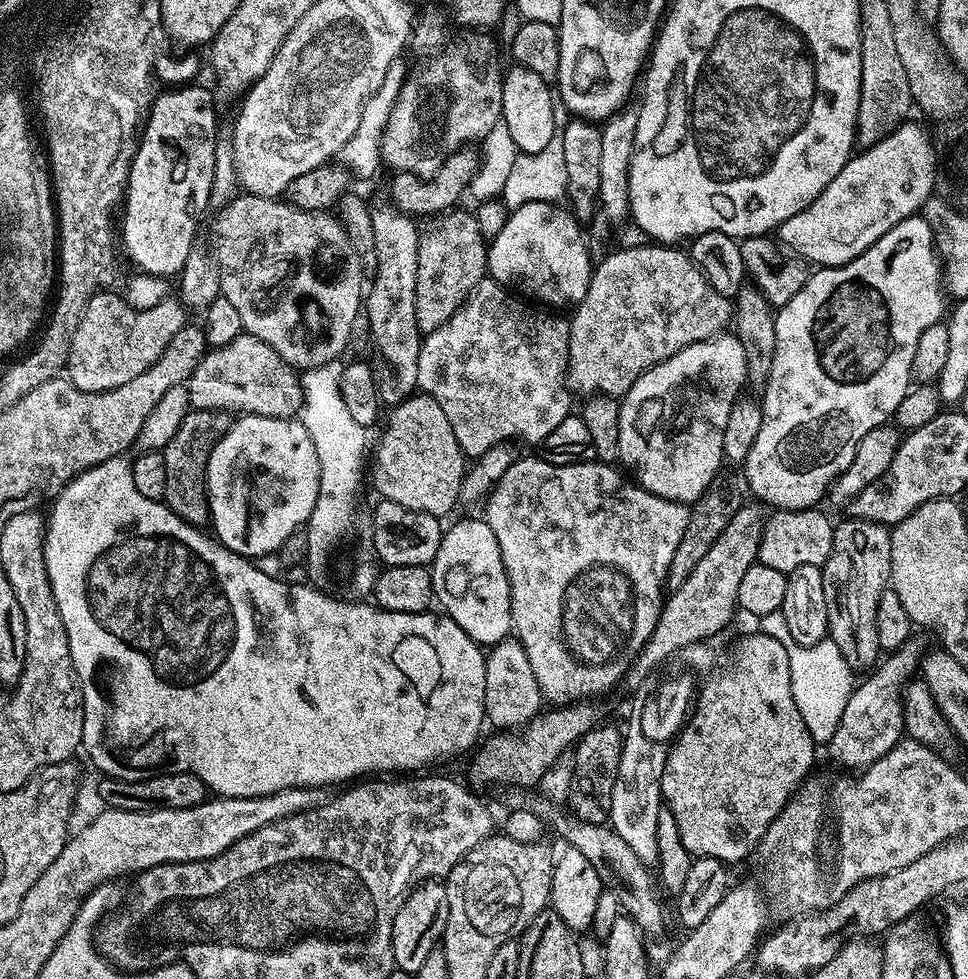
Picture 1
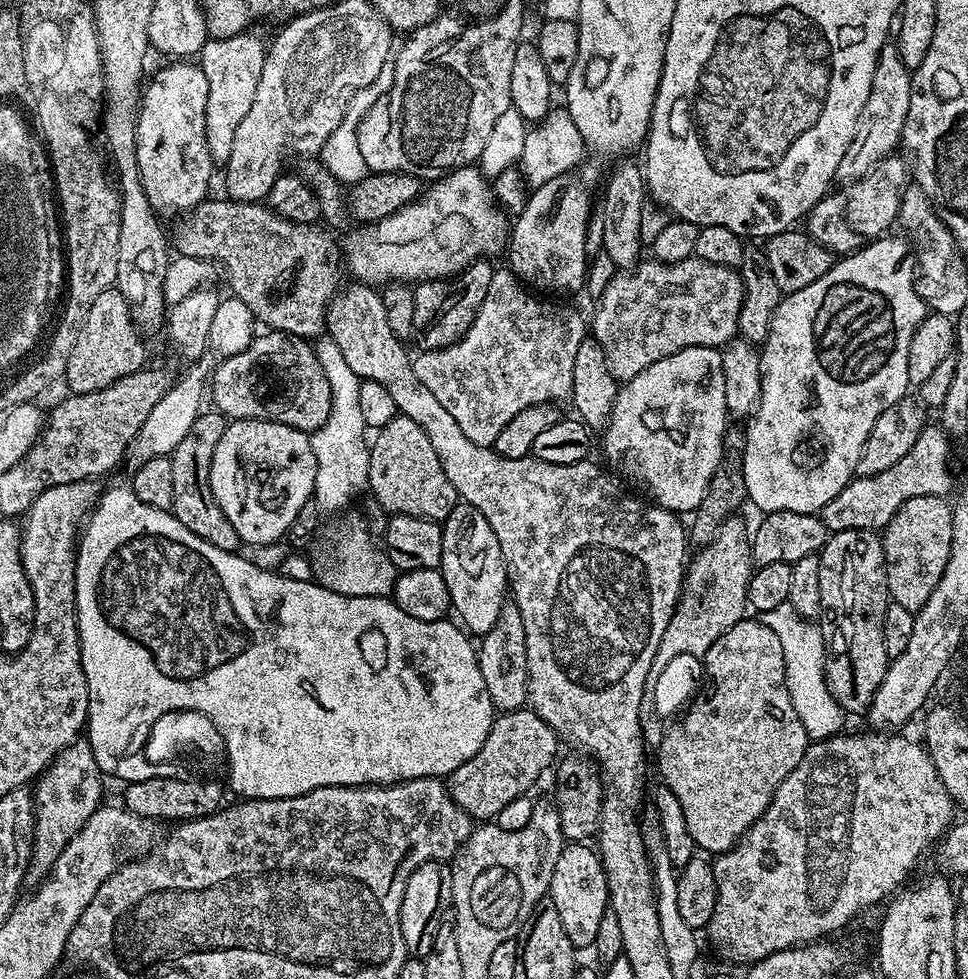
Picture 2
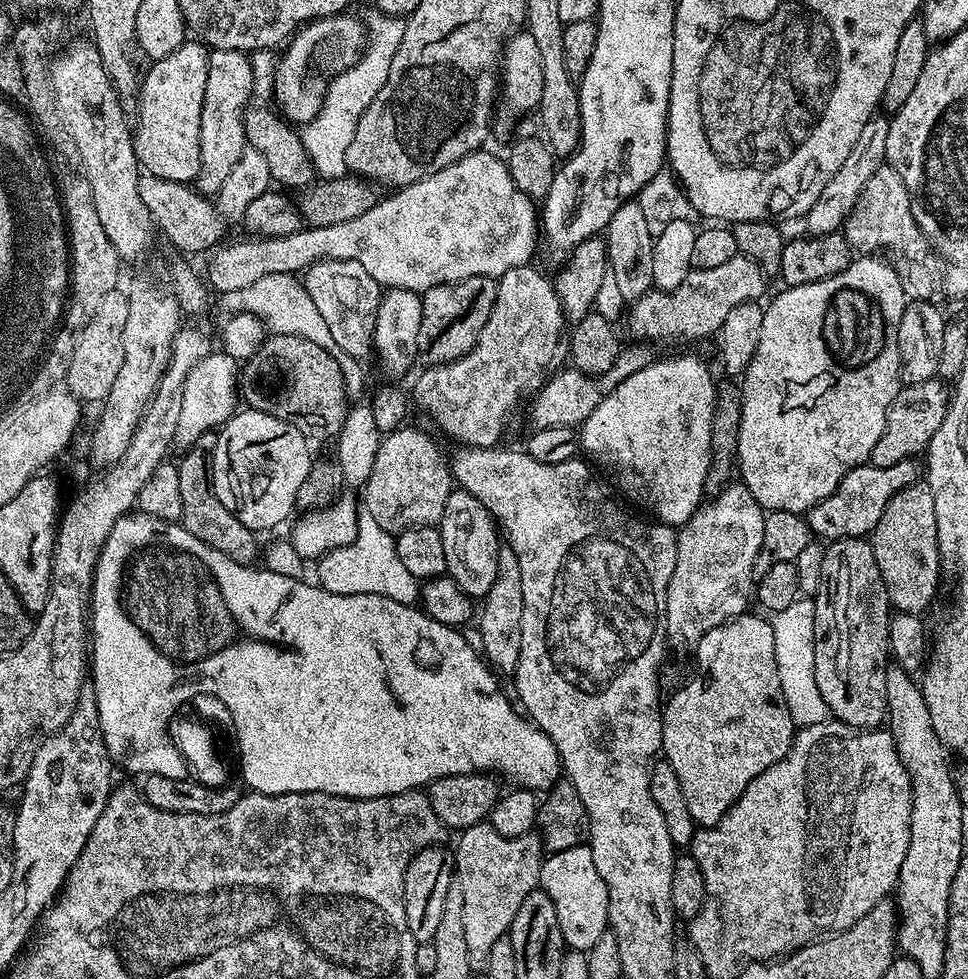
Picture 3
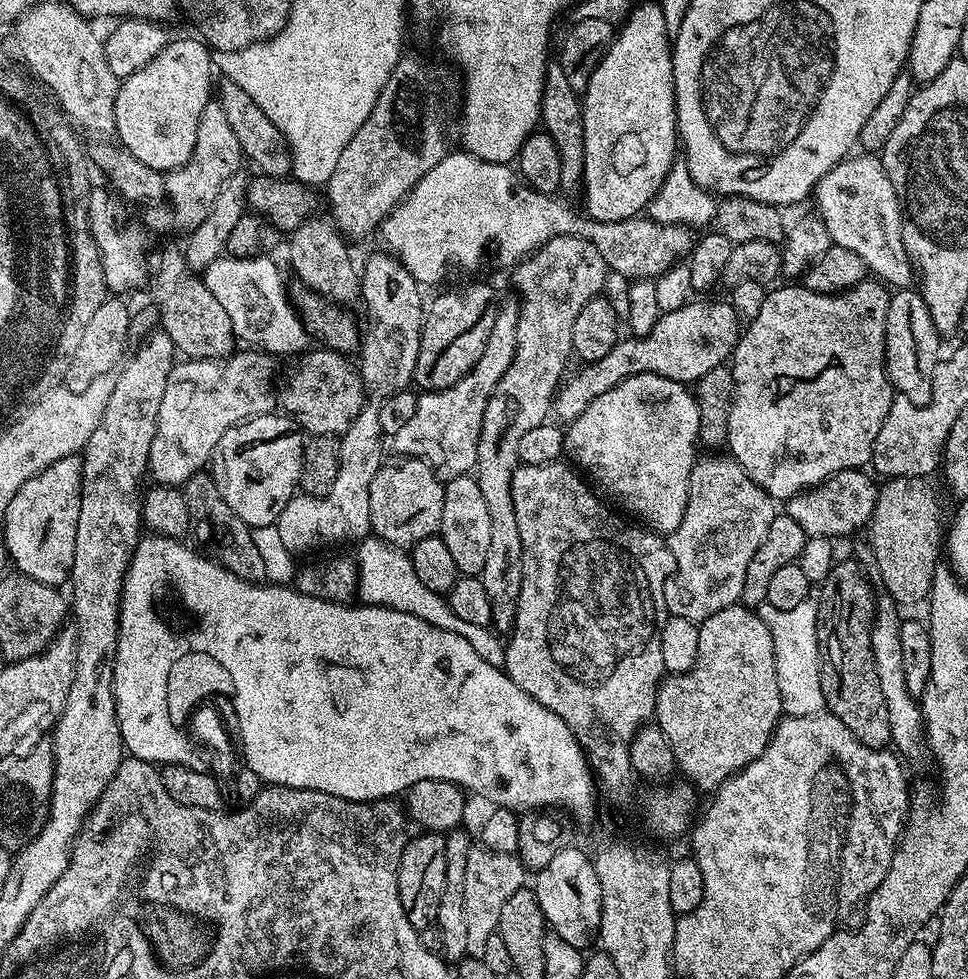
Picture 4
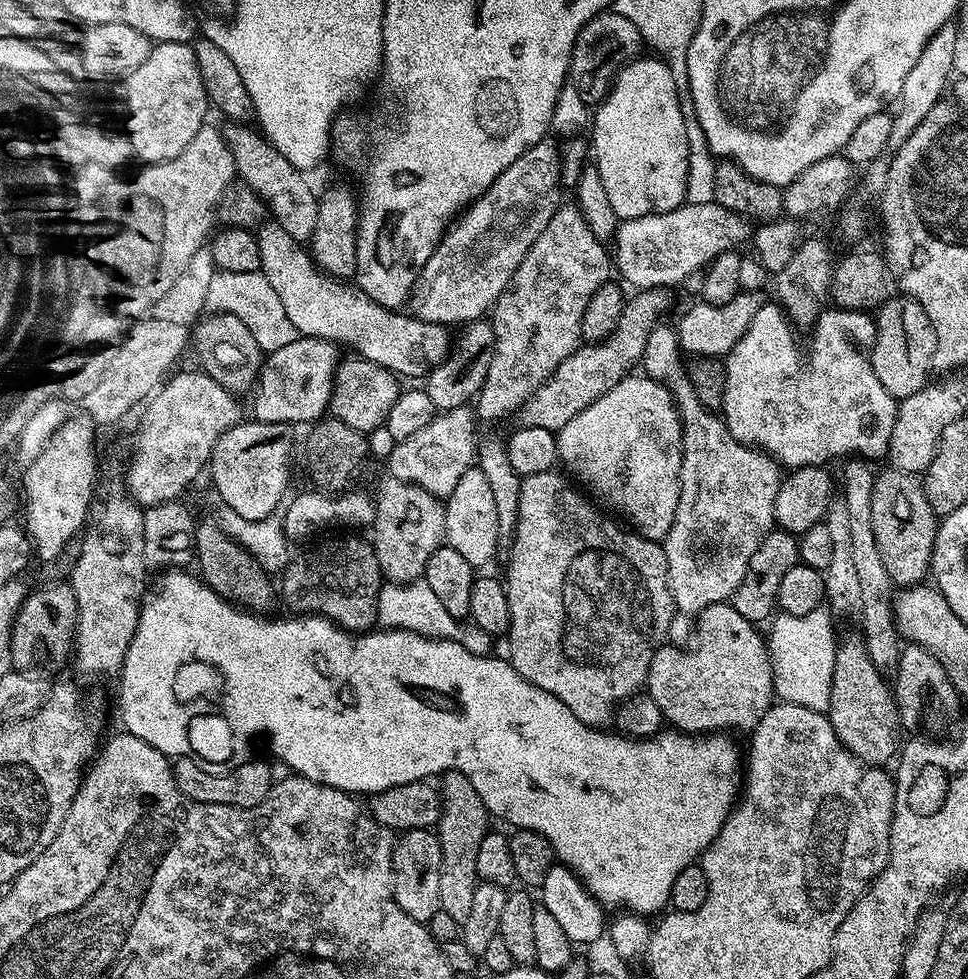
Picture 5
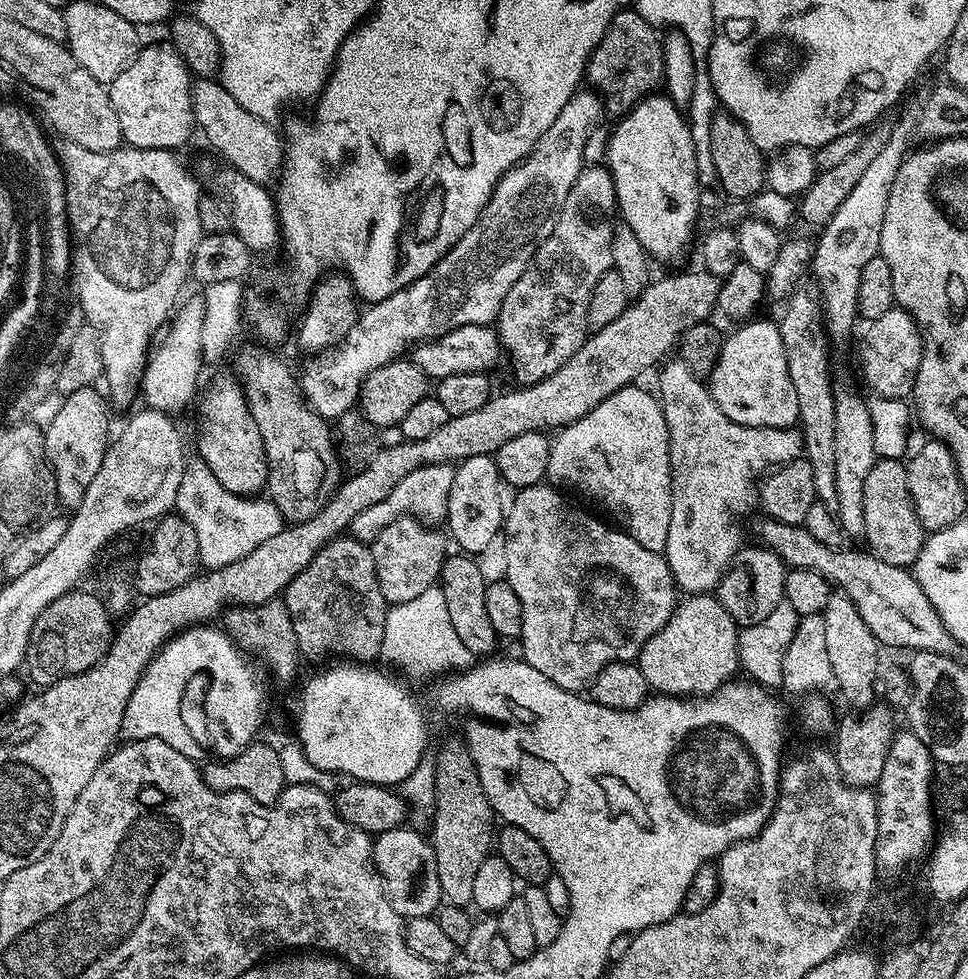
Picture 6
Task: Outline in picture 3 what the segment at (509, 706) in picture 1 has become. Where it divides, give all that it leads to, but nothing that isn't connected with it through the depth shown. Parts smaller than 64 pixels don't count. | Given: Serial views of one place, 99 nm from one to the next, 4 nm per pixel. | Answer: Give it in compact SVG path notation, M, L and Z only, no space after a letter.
M501 547L496 581L482 598L482 604L484 609L478 612L478 627L484 647L482 655L497 673L515 673L522 654L522 570L518 570L518 554L514 554L512 548Z

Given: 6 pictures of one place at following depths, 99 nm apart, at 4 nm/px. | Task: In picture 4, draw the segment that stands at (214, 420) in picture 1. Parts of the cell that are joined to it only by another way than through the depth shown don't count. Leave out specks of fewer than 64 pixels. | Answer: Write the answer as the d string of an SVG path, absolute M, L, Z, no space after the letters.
M201 470L193 474L182 486L182 491L186 498L186 511L190 514L188 531L191 539L196 539L195 543L205 553L215 554L218 563L230 570L230 574L251 584L261 583L266 574L266 565L262 562L260 551L254 546L252 529L242 522L242 518L238 518L238 514L234 514L234 510L230 510L230 506L226 506L226 498L218 494L211 471Z

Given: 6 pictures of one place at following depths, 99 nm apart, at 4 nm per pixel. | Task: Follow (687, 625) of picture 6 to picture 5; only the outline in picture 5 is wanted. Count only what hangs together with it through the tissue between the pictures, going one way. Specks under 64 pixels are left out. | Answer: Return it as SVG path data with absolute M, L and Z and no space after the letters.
M725 602L723 604L715 604L714 606L710 606L706 610L702 610L698 615L695 617L696 620L696 645L693 646L693 648L668 648L669 646L662 646L657 650L657 652L654 654L654 658L650 662L650 670L648 671L648 679L646 681L646 694L650 698L654 698L654 702L658 702L658 710L662 710L662 714L664 715L665 721L673 729L679 730L681 732L686 732L689 734L720 734L723 733L725 730L732 730L728 728L737 728L738 731L744 732L744 734L751 733L752 729L756 728L758 726L758 722L760 719L766 714L766 710L770 707L772 707L774 703L774 693L772 690L772 660L768 657L768 646L765 640L765 637L762 635L762 632L759 632L757 625L753 623L751 620L747 620L746 618L742 618L742 614L738 614L738 610L734 610L732 608L731 603Z

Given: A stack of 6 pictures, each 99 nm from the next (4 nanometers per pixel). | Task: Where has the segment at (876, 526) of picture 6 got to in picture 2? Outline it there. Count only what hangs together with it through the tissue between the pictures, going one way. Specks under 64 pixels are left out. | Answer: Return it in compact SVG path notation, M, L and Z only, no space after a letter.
M943 496L910 498L890 518L882 530L884 542L884 569L888 579L888 594L891 603L906 606L913 614L926 606L926 600L934 591L934 586L946 570L950 558L950 540L952 534L952 504Z

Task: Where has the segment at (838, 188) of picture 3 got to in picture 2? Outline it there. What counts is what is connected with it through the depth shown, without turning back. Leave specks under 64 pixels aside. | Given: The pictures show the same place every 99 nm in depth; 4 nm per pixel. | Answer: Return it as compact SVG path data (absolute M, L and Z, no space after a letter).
M895 43L885 44L874 66L870 98L866 98L866 106L862 106L862 114L858 114L858 130L854 130L854 142L850 142L850 150L842 154L842 162L838 162L837 181L862 178L874 170L878 162L893 155L901 147L902 126L906 126L906 110L910 110L911 85L912 72L902 62Z

